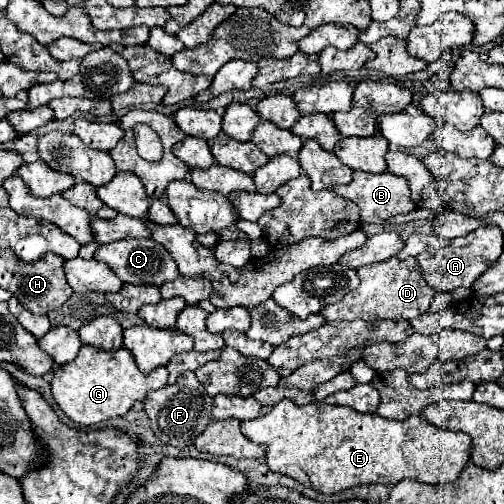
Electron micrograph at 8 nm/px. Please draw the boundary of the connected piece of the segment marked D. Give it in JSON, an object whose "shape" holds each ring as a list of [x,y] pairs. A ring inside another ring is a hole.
{"shape":[[[389,259],[385,263],[373,263],[367,267],[359,267],[359,287],[347,293],[341,301],[335,305],[329,305],[321,313],[325,315],[327,321],[353,321],[353,319],[363,319],[363,321],[381,321],[381,319],[413,319],[419,317],[419,313],[425,313],[435,297],[433,287],[425,281],[421,275],[421,269],[417,265],[417,259]]]}

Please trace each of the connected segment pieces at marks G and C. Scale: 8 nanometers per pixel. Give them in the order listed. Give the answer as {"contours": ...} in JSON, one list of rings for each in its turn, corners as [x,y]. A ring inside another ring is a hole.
{"contours":[[[[81,347],[79,355],[55,369],[55,379],[51,381],[51,393],[61,407],[61,411],[75,423],[89,427],[97,425],[105,419],[125,415],[135,401],[143,401],[151,389],[159,389],[167,385],[167,369],[159,367],[151,373],[141,373],[135,365],[135,359],[129,349],[121,347],[115,351]]],[[[123,239],[123,241],[107,243],[95,251],[95,259],[107,263],[123,283],[161,287],[161,283],[173,281],[179,277],[173,257],[167,251],[163,253],[163,247],[157,245],[153,239]]]]}

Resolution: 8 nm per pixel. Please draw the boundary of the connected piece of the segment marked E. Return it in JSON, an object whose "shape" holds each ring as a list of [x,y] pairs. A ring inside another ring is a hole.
{"shape":[[[287,399],[279,401],[267,415],[241,421],[241,431],[253,443],[265,445],[265,459],[271,471],[285,473],[325,495],[365,483],[395,485],[401,479],[453,483],[471,453],[467,433],[441,429],[419,415],[395,421],[377,413],[363,415],[349,407],[327,403],[295,405]]]}

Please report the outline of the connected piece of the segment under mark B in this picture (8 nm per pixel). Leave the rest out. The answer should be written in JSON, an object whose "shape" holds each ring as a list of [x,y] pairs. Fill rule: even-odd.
{"shape":[[[353,171],[353,181],[347,185],[337,185],[333,189],[337,195],[343,195],[359,205],[361,209],[361,221],[363,223],[385,223],[389,217],[399,213],[409,213],[415,209],[409,193],[409,185],[403,177],[397,177],[393,173],[365,173],[365,171]]]}

